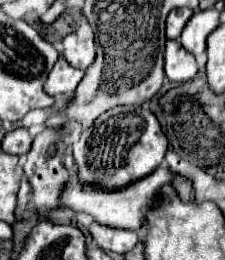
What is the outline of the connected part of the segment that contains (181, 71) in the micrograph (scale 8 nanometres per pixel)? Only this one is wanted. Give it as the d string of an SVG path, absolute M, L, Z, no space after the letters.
M165 42L165 74L171 82L187 82L197 74L195 58L177 42Z

